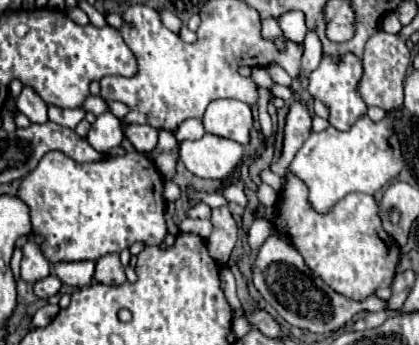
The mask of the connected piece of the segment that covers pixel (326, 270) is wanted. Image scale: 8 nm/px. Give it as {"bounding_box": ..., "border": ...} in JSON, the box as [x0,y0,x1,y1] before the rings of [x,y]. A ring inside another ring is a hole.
{"bounding_box":[270,99,400,301],"border":[[[294,99],[284,123],[284,141],[280,157],[270,165],[270,169],[284,179],[284,187],[278,193],[272,223],[276,227],[276,233],[280,237],[286,237],[294,245],[294,249],[304,257],[308,269],[318,275],[328,287],[348,299],[364,301],[366,297],[374,295],[376,289],[392,285],[400,261],[400,247],[384,231],[380,219],[380,203],[372,195],[350,193],[340,199],[328,213],[318,213],[310,205],[306,183],[290,171],[290,163],[296,151],[302,147],[310,133],[312,113],[302,99]]]}

